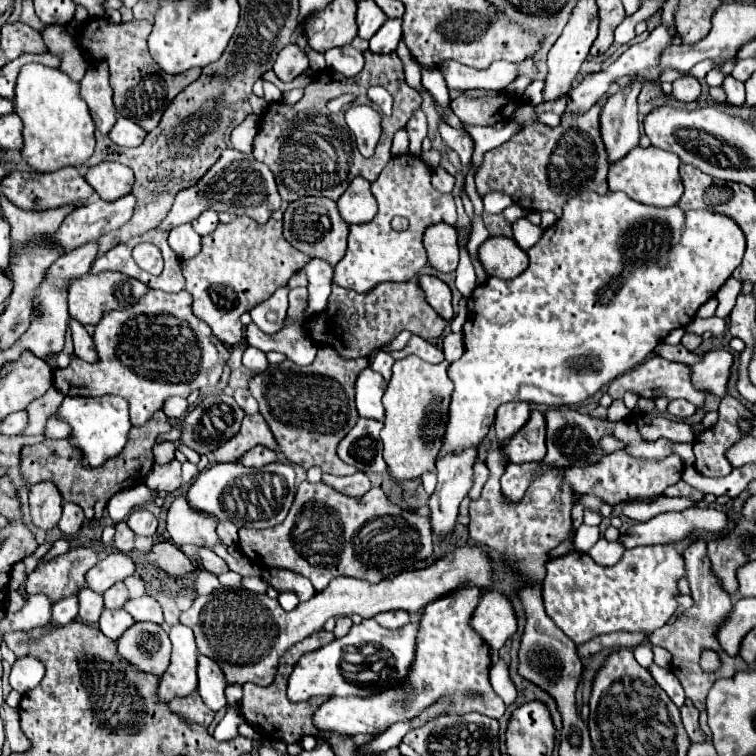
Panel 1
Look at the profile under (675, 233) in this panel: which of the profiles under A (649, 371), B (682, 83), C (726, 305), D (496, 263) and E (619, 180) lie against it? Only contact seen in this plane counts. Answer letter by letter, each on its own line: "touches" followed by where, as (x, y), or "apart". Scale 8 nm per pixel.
A: touches (628, 370)
B: apart
C: touches (722, 285)
D: touches (517, 275)
E: touches (639, 201)

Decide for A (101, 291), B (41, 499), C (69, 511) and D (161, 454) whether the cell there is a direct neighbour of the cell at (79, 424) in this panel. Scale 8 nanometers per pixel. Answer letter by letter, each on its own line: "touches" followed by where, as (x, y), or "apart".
A: apart
B: apart
C: apart
D: apart

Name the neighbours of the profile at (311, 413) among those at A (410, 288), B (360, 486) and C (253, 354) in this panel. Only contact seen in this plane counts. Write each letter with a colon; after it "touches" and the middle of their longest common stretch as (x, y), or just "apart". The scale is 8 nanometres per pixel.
A: touches (340, 355)
B: touches (339, 476)
C: touches (262, 370)

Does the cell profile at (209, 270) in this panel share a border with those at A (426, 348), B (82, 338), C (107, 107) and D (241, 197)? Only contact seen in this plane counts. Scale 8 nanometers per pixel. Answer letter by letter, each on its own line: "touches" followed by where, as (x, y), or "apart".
A: apart
B: apart
C: apart
D: touches (252, 218)

